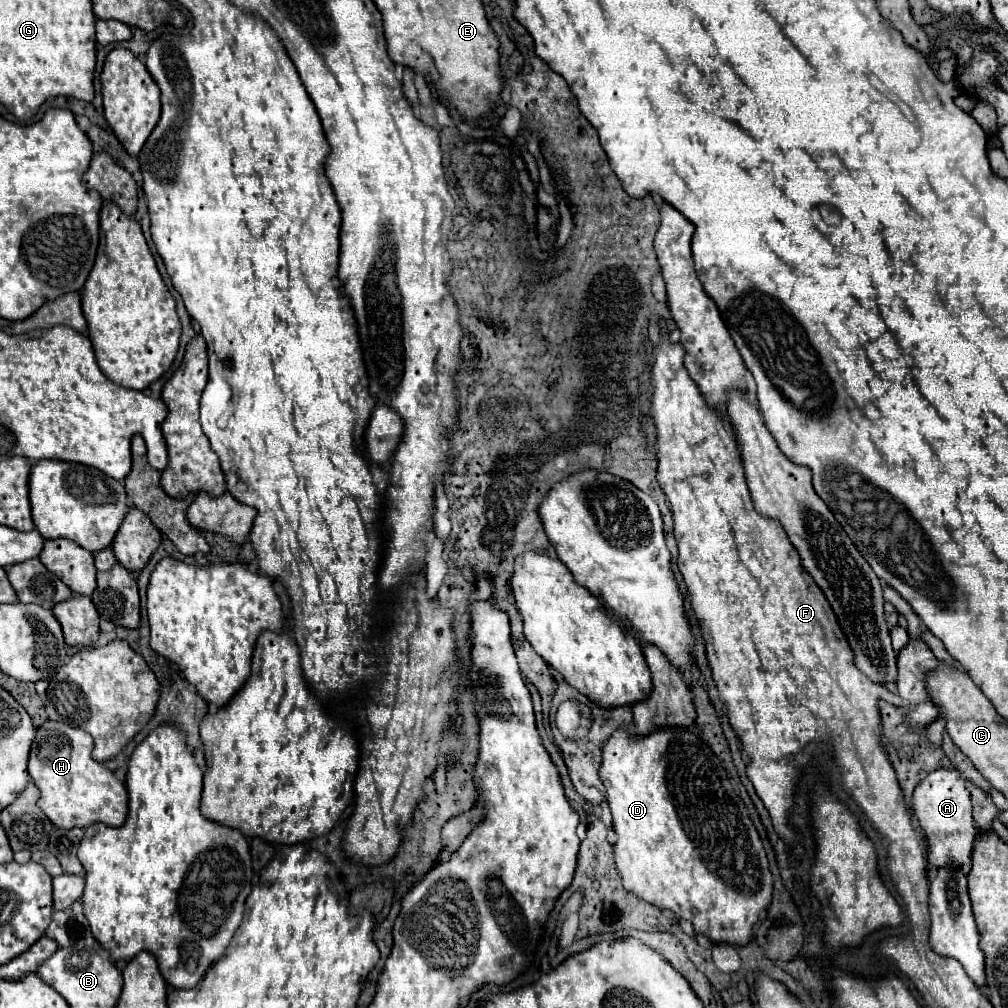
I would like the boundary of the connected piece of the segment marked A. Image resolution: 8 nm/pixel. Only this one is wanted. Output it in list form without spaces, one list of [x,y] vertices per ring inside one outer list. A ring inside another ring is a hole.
[[[940,766],[930,772],[914,790],[912,808],[914,814],[928,836],[928,862],[938,868],[948,862],[958,862],[960,866],[968,866],[972,860],[972,846],[978,836],[978,830],[972,820],[972,804],[966,776],[954,766]]]

